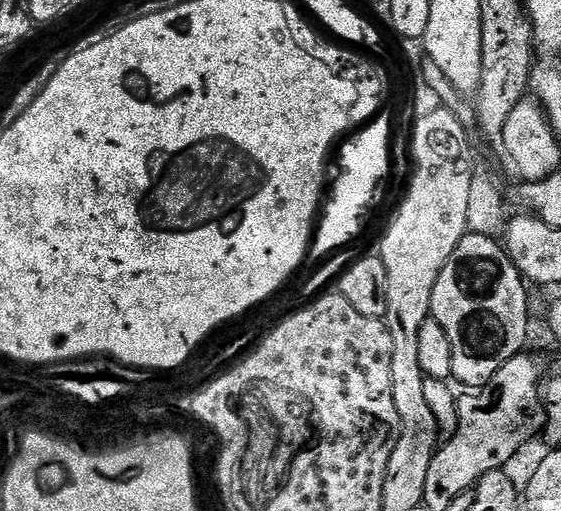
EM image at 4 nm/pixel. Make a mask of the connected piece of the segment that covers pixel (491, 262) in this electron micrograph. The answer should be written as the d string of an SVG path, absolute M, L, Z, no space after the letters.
M470 232L462 237L462 240L456 246L456 250L452 250L452 258L448 258L444 270L440 270L440 278L436 278L436 286L432 290L430 314L433 320L440 322L440 326L444 326L444 334L448 334L448 342L452 342L452 377L455 381L459 380L460 383L467 384L470 387L467 389L470 390L480 389L494 377L496 370L500 370L500 366L504 366L504 362L508 362L525 349L522 347L526 344L526 331L530 328L530 304L526 301L526 288L528 289L527 281L523 280L516 270L516 266L511 262L505 247L495 237Z

